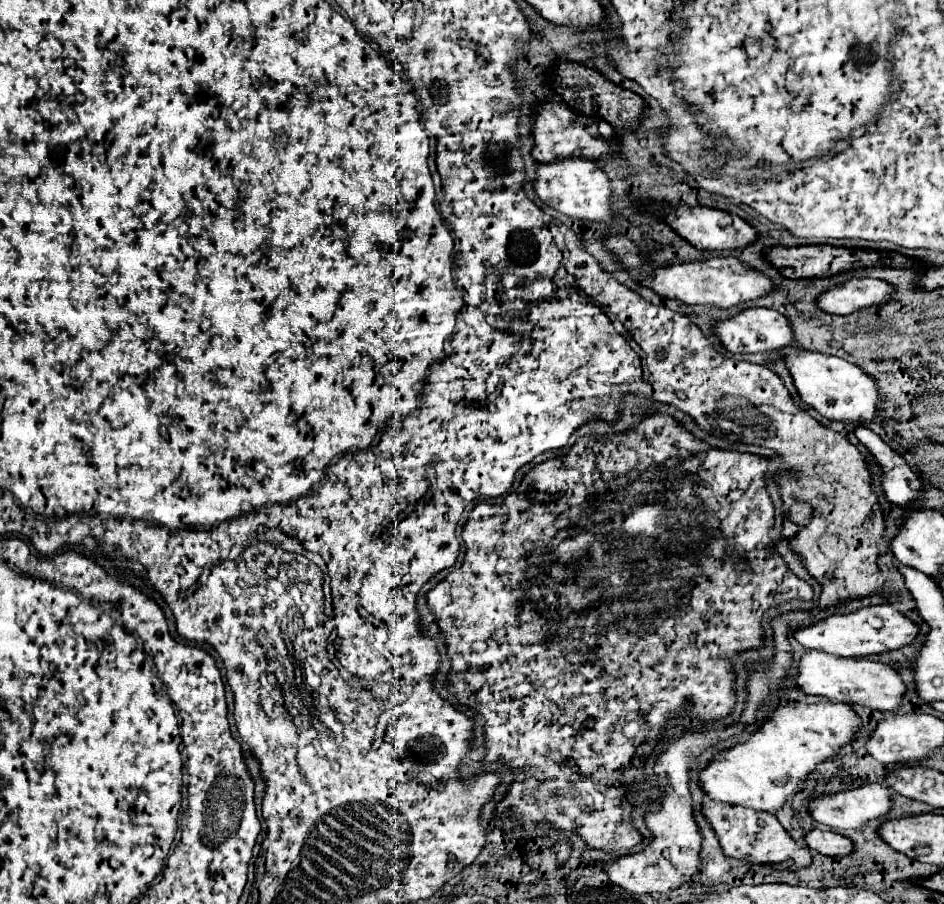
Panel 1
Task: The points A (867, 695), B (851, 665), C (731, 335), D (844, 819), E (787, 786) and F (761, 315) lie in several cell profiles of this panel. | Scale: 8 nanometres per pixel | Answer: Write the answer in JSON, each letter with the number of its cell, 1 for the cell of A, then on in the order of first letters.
{"A":1,"B":1,"C":2,"D":3,"E":4,"F":2}

